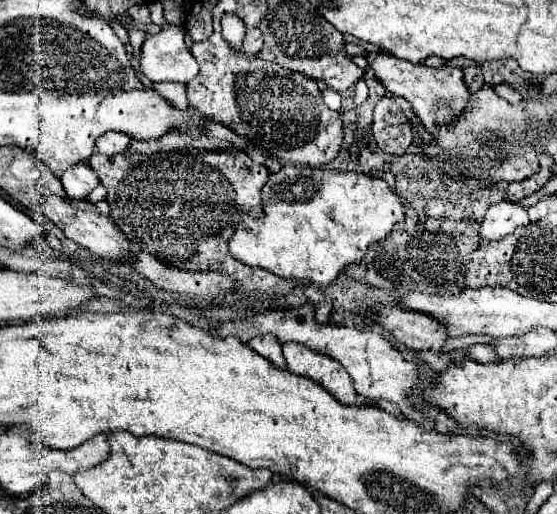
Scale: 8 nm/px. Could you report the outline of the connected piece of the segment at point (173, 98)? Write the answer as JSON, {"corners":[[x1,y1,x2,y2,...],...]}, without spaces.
{"corners":[[158,82,158,84,152,84,152,88,164,96,172,106,184,110,188,108,188,98,186,98,186,86,177,82]]}

